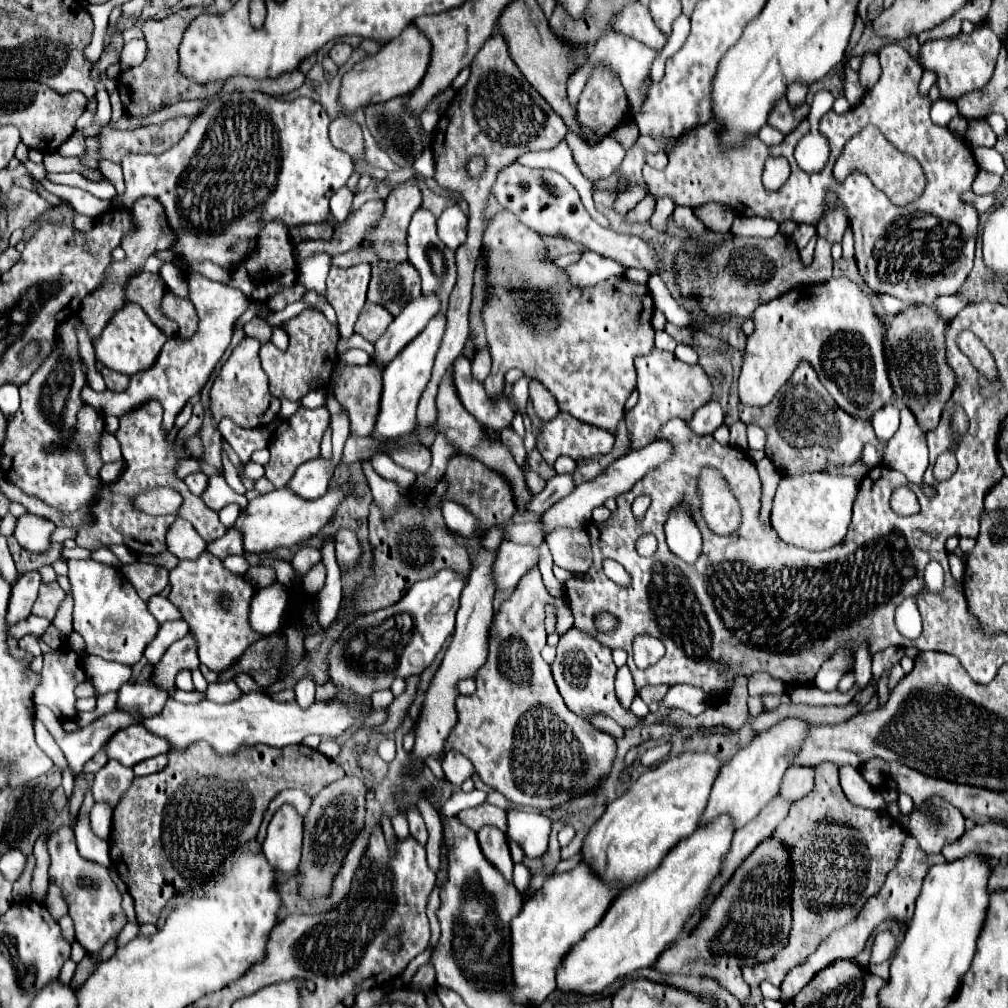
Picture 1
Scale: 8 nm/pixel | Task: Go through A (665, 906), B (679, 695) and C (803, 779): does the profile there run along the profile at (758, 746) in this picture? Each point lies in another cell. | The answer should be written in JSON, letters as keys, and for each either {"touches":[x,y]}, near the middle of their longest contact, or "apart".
{"A":{"touches":[719,817]},"B":"apart","C":{"touches":[781,779]}}

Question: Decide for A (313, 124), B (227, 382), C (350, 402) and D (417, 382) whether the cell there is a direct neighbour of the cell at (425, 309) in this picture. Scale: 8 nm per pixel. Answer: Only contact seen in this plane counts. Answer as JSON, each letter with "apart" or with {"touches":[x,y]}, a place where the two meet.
{"A":"apart","B":"apart","C":{"touches":[374,368]},"D":{"touches":[409,342]}}

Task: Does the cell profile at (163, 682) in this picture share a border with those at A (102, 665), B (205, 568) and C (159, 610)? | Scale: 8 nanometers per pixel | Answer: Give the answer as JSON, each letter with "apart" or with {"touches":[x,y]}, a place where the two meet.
{"A":"apart","B":{"touches":[196,647]},"C":"apart"}

